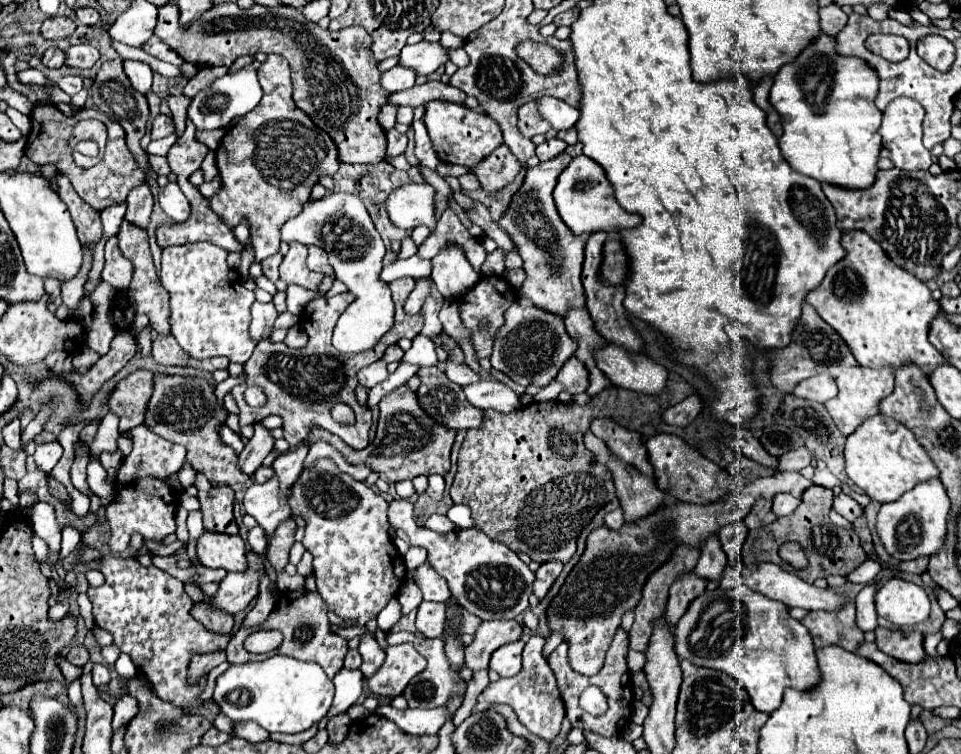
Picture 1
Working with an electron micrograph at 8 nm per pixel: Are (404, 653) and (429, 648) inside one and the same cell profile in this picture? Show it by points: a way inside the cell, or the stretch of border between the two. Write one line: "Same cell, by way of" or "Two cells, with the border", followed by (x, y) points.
Two cells, with the border (389, 645), (414, 645), (415, 649), (427, 660), (425, 669), (411, 679), (403, 694)

